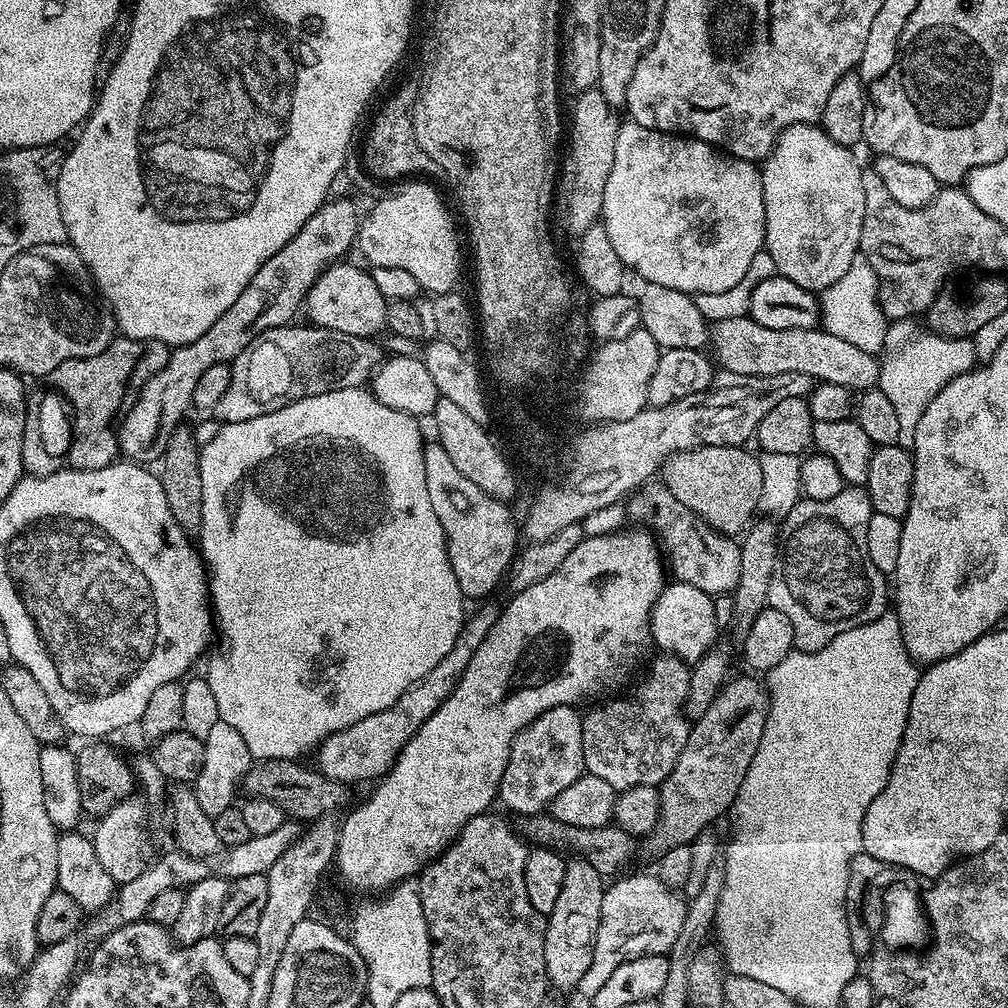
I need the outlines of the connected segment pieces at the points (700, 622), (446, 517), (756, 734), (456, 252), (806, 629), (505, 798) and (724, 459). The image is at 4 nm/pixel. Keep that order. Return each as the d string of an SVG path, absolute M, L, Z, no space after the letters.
M681 582L665 583L652 618L651 639L665 653L694 665L710 650L718 639L718 625L714 614L714 599L697 587Z
M439 442L425 443L424 465L426 491L430 493L430 506L434 506L434 514L438 514L438 522L442 524L454 578L458 578L465 598L488 596L502 584L518 555L518 520L512 517L505 501L478 490L470 478L463 476Z
M747 675L729 679L714 702L710 702L706 714L689 727L686 746L682 746L674 770L658 785L660 817L650 834L653 853L691 844L698 834L709 831L727 808L729 811L735 805L746 770L750 770L758 742L762 742L768 717L768 689L756 681L759 679L755 675Z
M408 182L393 196L384 196L360 221L358 233L358 252L369 260L369 265L394 267L406 270L421 286L425 293L439 294L450 292L457 287L456 279L460 276L460 248L456 245L456 228L452 225L452 216L444 205L444 200L428 184Z
M845 486L834 498L810 500L801 498L782 517L779 525L779 560L770 582L767 607L782 610L794 626L794 645L802 652L817 652L846 630L866 622L874 622L890 604L890 584L885 573L870 562L866 551L866 526L870 526L872 503L860 486Z
M572 706L551 708L534 718L534 722L514 738L506 770L502 774L499 803L504 803L515 814L543 813L554 797L562 794L570 782L585 772L581 713Z
M715 444L691 448L688 452L673 452L664 462L662 483L714 531L739 537L752 524L762 498L760 456L748 450L744 446L731 448Z

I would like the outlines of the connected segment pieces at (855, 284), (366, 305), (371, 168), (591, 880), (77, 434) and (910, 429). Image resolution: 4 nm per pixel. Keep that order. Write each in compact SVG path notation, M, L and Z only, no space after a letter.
M858 254L838 282L834 282L822 293L821 323L823 329L875 355L886 338L888 321L881 312L879 301L879 280L876 271L862 254Z
M348 262L329 264L314 282L314 286L310 286L302 305L303 315L308 315L307 319L313 325L341 332L342 335L375 337L375 332L383 333L386 328L384 296L379 293L371 271L363 272L356 264L344 263Z
M399 85L388 101L380 108L380 113L372 120L372 129L368 132L368 137L364 140L364 156L362 155L362 167L369 176L380 180L400 180L412 178L415 172L425 172L426 175L437 175L440 172L438 162L434 162L430 158L430 154L426 154L426 150L422 150L422 146L418 146L418 138L414 130L414 106L412 105L412 88L406 88Z
M579 858L566 863L566 878L562 878L562 890L554 910L547 913L544 925L544 957L548 983L553 989L575 989L582 982L582 974L594 959L594 942L598 938L598 922L602 910L602 898L606 887L605 877L590 866L590 862Z
M120 334L110 342L110 346L106 346L106 350L102 350L102 354L94 354L90 358L70 358L62 362L62 366L55 368L46 378L47 383L52 383L49 385L64 397L69 409L74 413L71 417L74 439L67 459L71 467L98 470L117 459L118 436L113 431L112 412L121 411L120 403L124 400L124 387L127 386L128 379L131 378L132 371L135 370L136 363L140 360L140 348L142 348L141 341L132 340L129 336Z
M923 331L917 336L902 337L896 349L882 360L882 387L898 414L898 444L909 450L914 446L918 422L922 422L922 414L926 414L926 406L934 402L938 390L963 372L971 372L978 364L971 339L937 336L931 331Z

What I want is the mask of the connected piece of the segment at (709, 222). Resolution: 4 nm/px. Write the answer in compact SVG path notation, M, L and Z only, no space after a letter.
M631 122L621 123L618 130L618 142L614 142L614 166L610 170L610 178L606 178L606 194L604 195L604 210L602 223L606 234L610 234L610 242L614 250L618 250L618 258L622 258L625 269L642 274L650 282L658 282L658 286L670 286L674 290L682 290L689 294L722 294L738 282L750 270L750 262L754 262L754 254L764 247L764 227L766 226L766 206L762 194L762 178L760 168L753 161L740 160L727 152L683 134L665 134L655 132L646 126L638 126Z

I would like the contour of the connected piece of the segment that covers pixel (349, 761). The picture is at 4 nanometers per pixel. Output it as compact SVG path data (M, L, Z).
M488 605L480 609L472 616L469 615L464 621L464 627L460 629L460 636L454 642L450 654L430 670L430 674L423 680L406 690L394 706L386 706L386 710L378 710L378 714L370 714L370 718L362 718L362 722L354 722L354 726L346 726L334 734L330 734L322 743L317 744L314 749L314 767L317 772L321 772L326 778L337 780L342 785L351 786L359 780L379 781L388 773L392 763L396 760L396 755L404 748L409 738L438 710L441 702L449 696L456 688L456 683L460 680L461 674L466 670L474 650L490 634L494 622L500 617L500 608L497 605Z

